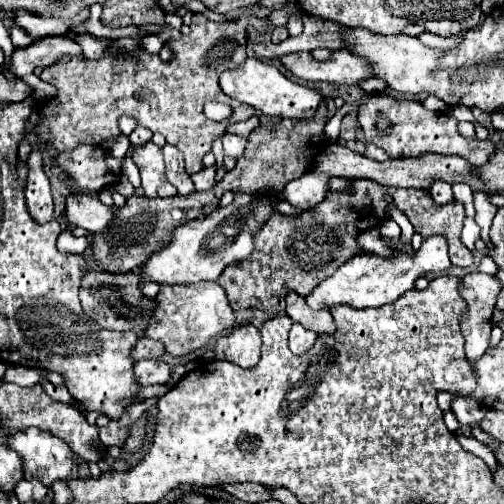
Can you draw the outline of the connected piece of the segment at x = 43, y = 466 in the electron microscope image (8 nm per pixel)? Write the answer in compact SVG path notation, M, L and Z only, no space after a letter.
M40 428L4 434L4 438L4 444L20 454L26 480L36 478L42 484L52 486L52 482L66 480L72 474L74 454L66 442L60 442L60 438Z

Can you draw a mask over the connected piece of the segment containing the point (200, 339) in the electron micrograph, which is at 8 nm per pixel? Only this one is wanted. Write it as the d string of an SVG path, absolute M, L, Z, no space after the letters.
M200 282L196 286L162 286L156 296L156 308L146 328L146 336L160 340L168 354L180 358L208 346L216 334L232 330L234 326L234 310L230 308L218 282Z

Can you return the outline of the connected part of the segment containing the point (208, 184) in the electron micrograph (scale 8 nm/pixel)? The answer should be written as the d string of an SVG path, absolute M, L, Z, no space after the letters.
M216 166L200 170L200 174L192 176L196 190L210 190L216 184Z

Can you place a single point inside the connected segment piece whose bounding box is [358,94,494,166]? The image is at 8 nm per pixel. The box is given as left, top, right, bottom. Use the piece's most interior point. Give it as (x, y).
(403, 128)

